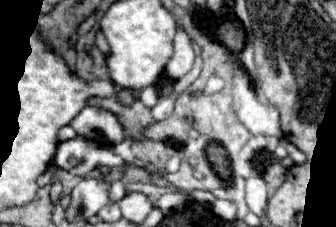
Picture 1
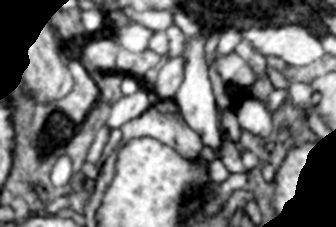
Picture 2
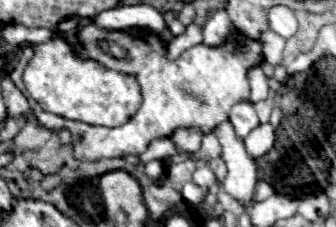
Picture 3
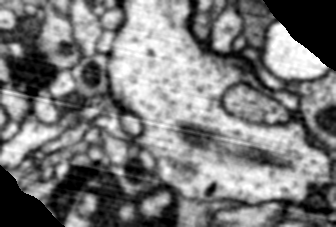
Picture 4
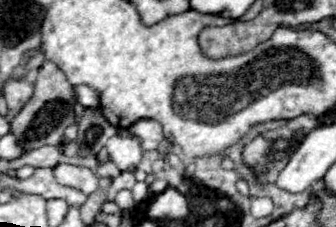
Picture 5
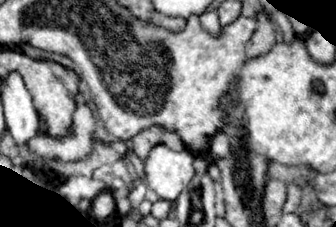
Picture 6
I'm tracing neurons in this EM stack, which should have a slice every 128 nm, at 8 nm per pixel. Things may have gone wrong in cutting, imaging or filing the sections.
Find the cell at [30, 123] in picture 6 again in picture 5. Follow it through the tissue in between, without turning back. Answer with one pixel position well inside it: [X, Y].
[321, 148]

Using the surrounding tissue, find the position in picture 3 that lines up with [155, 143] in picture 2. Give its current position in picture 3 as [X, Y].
[136, 104]

